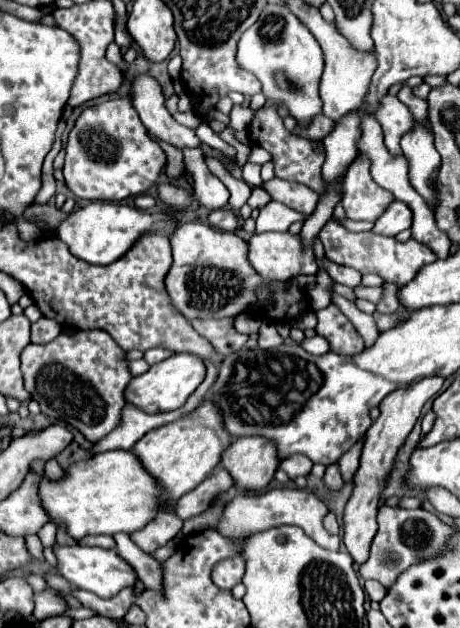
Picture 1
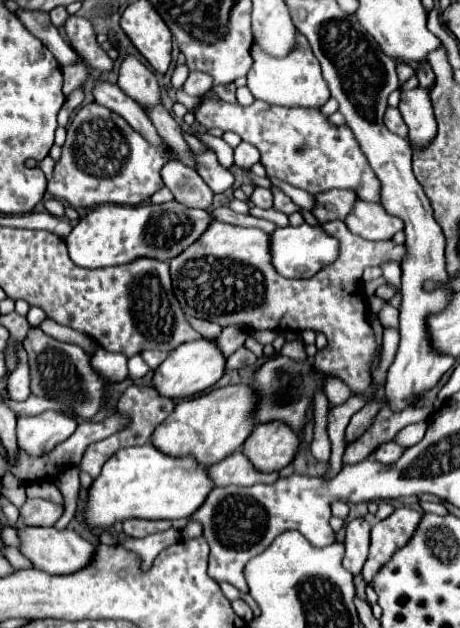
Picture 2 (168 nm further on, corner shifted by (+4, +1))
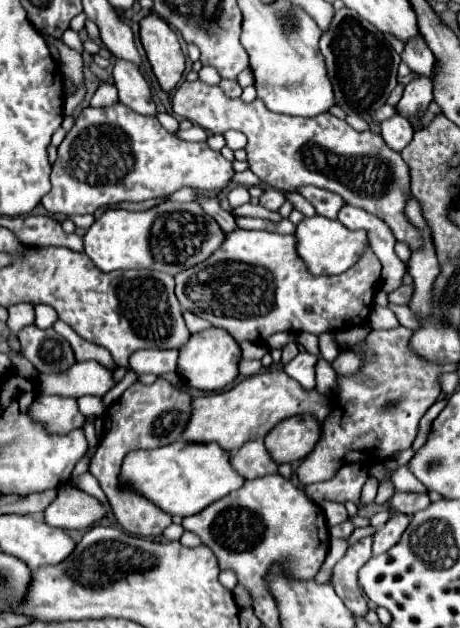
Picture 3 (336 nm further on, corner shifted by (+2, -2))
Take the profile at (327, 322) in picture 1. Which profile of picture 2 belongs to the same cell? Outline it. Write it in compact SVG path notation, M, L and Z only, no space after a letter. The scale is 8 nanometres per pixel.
M213 219L199 241L171 259L173 291L187 317L207 319L221 327L245 325L253 331L321 331L327 337L328 345L315 355L315 369L343 379L347 387L359 395L367 391L371 383L369 369L379 351L359 291L361 275L365 267L381 265L389 259L401 261L405 245L395 245L393 241L367 241L351 233L341 220L329 221L322 227L339 241L339 259L333 265L323 267L311 279L285 279L273 271L269 235L265 231L235 227Z

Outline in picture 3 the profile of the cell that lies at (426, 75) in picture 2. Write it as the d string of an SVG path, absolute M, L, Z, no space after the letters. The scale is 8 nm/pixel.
M411 40L411 44L405 46L403 54L401 54L403 62L419 76L433 76L433 52L427 48L425 40Z

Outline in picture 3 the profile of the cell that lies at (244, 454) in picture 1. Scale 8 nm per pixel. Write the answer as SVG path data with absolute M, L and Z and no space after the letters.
M293 416L283 422L279 422L267 436L265 436L265 448L269 456L277 464L293 464L297 460L303 460L311 448L315 446L315 440L319 440L321 426L311 416Z

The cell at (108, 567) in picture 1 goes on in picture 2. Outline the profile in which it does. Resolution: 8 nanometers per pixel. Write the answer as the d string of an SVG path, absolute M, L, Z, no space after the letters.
M25 527L17 531L19 537L19 553L31 561L35 569L43 569L51 575L69 575L75 573L77 569L83 569L85 565L91 563L95 545L85 541L79 533L71 529L55 529L55 527Z

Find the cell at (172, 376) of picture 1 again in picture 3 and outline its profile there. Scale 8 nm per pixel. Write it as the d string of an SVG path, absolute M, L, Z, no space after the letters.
M209 328L207 332L191 334L189 342L183 348L179 348L177 368L179 368L181 378L191 388L215 392L215 390L223 390L227 384L231 384L237 378L239 360L241 360L241 350L239 350L239 344L231 338L231 334L223 332L219 328Z

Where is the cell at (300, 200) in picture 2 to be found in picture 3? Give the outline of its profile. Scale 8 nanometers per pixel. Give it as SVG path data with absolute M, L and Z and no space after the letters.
M251 170L241 172L241 174L235 174L231 182L233 182L233 184L243 184L243 186L253 186L253 184L261 184L261 186L265 186L265 184L263 184L263 180L261 180L261 178L257 178Z

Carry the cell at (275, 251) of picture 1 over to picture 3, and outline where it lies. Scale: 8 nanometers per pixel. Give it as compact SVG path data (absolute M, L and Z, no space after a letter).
M321 216L303 218L297 224L295 238L297 238L297 254L305 262L311 276L333 276L349 270L359 260L363 248L367 246L367 234L363 230L351 232L341 222L327 220Z

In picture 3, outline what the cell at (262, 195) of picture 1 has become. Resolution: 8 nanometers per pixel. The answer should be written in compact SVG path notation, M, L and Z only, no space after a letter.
M267 188L261 194L261 198L259 198L259 204L265 206L265 208L269 208L269 210L279 210L283 202L285 202L285 194L279 192L279 190L275 190L275 188Z

